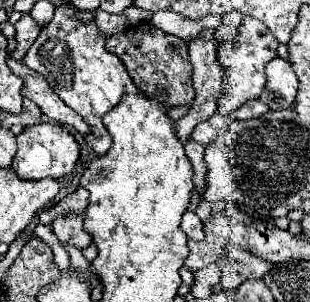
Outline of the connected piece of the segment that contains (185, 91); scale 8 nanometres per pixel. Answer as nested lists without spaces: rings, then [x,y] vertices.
[[[136,23],[122,33],[110,35],[106,39],[106,49],[116,53],[130,73],[132,81],[144,95],[156,95],[158,91],[166,93],[166,105],[190,105],[194,101],[194,83],[192,67],[188,59],[188,41],[168,35],[154,27],[152,23]]]

